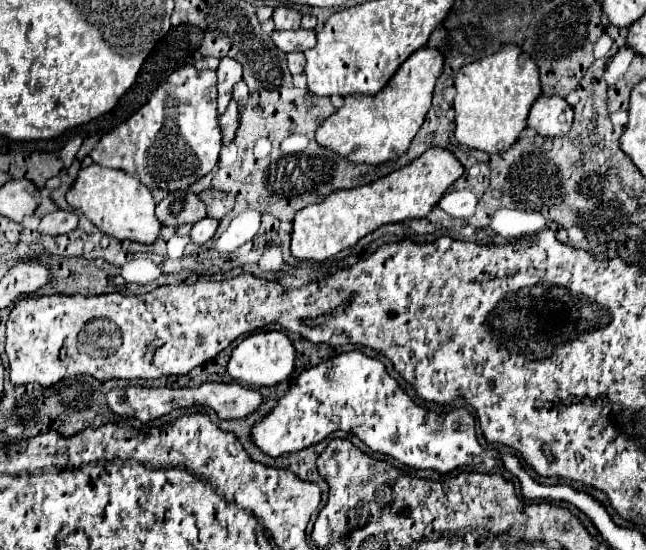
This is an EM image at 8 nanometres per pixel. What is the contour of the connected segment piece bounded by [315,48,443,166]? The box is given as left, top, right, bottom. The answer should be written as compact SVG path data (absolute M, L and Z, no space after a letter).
M421 48L399 66L389 84L375 96L347 96L345 104L331 114L315 134L317 144L339 154L347 164L385 164L399 158L409 148L413 136L421 128L435 80L443 70L443 54L433 48Z

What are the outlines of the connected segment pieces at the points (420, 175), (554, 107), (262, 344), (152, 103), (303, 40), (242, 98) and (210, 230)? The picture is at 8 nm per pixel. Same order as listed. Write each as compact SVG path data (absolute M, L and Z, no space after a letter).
M433 146L407 166L375 180L373 184L331 192L323 202L311 204L309 208L303 208L295 214L291 254L297 260L325 262L341 250L355 246L361 238L383 224L423 218L439 204L445 190L461 176L461 172L461 162L449 150Z
M541 96L531 106L527 126L547 138L565 136L573 122L573 108L557 96Z
M279 330L271 332L257 332L247 336L231 354L229 360L229 374L233 380L247 384L247 386L272 386L285 382L294 370L295 350L287 334Z
M183 66L155 90L143 108L117 128L109 130L89 156L99 166L117 168L137 176L145 186L167 192L189 190L193 182L209 174L219 162L223 134L215 96L217 74L213 70Z
M289 30L289 32L273 32L271 40L275 42L275 46L289 54L289 52L305 52L309 48L313 48L315 44L315 32L313 30Z
M241 80L233 86L233 98L239 102L239 106L245 106L247 104L247 98L249 98L249 88L247 84Z
M203 218L201 222L193 224L193 228L191 228L191 232L189 232L191 242L193 242L193 244L205 244L207 240L211 240L213 234L215 234L215 230L217 230L217 224L219 224L219 222L213 220L213 218Z

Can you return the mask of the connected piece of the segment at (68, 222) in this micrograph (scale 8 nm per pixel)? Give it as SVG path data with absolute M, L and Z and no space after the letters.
M55 210L47 216L41 218L39 222L39 232L41 234L49 234L49 236L59 236L59 234L67 234L77 226L79 216L75 212L63 212L63 210Z

